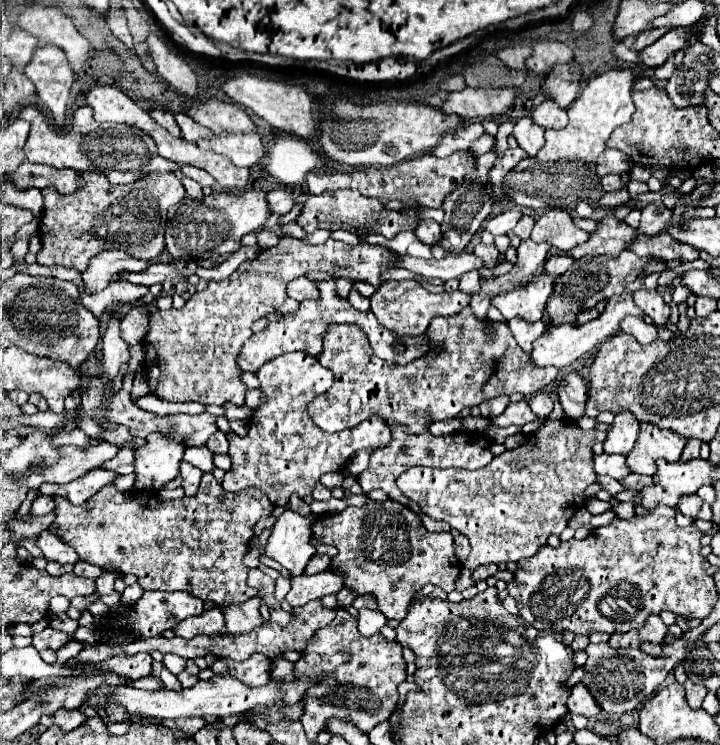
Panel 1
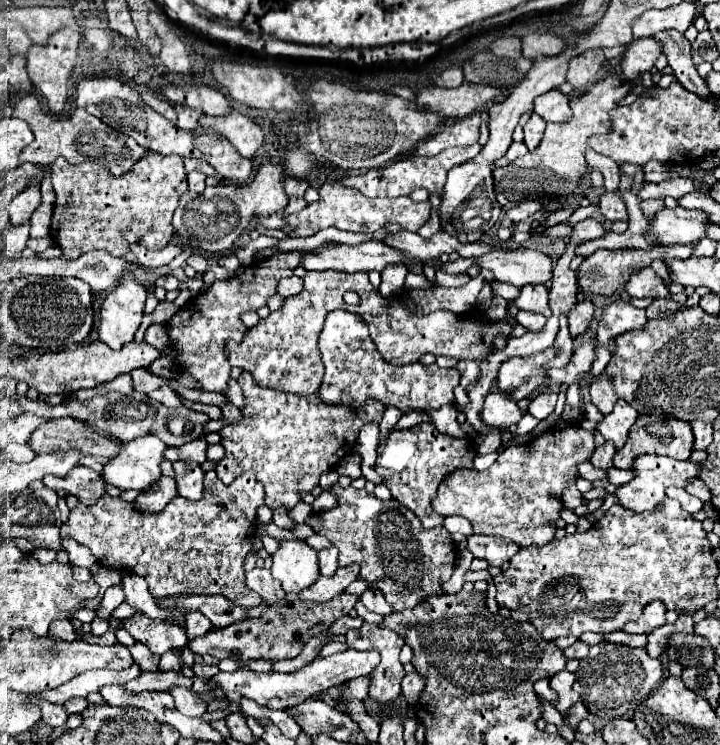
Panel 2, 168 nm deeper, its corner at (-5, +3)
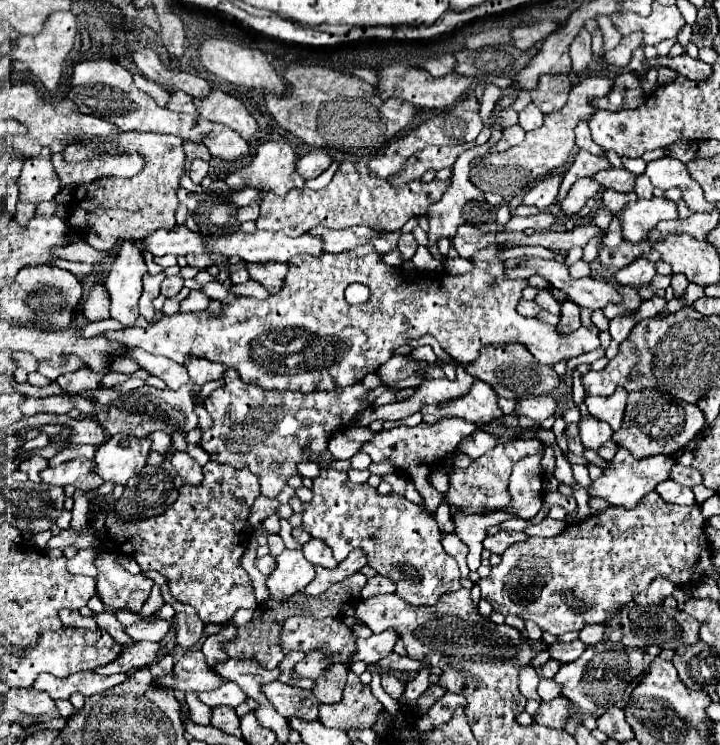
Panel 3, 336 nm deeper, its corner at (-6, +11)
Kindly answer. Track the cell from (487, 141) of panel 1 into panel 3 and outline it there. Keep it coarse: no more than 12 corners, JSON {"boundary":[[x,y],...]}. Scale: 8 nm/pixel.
{"boundary":[[487,83],[480,102],[480,117],[488,121],[502,90]]}

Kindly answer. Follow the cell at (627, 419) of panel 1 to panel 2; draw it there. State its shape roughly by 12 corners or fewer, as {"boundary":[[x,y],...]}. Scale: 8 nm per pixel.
{"boundary":[[618,401],[596,429],[616,449],[626,443],[638,417],[626,401]]}

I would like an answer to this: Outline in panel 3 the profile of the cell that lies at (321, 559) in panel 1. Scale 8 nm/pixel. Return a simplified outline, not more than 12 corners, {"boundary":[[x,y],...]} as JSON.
{"boundary":[[321,539],[303,545],[313,565],[337,567],[329,545]]}

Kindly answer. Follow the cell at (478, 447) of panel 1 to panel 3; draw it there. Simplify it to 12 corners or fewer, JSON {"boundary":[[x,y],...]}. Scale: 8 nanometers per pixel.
{"boundary":[[457,417],[379,431],[361,447],[403,471],[435,513],[429,475],[477,427]]}

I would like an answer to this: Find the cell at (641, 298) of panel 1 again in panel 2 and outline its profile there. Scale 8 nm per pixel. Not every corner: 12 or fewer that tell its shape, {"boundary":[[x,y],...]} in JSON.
{"boundary":[[650,267],[640,269],[624,289],[630,297],[670,297]]}

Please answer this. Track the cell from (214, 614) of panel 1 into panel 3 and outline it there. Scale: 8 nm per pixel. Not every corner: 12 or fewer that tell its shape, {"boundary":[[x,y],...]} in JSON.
{"boundary":[[137,621],[127,627],[135,641],[159,643],[169,631],[169,621]]}

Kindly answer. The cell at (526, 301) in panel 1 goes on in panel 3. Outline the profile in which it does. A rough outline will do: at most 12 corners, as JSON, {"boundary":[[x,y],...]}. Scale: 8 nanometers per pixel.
{"boundary":[[539,289],[535,303],[559,315],[559,305],[549,289]]}

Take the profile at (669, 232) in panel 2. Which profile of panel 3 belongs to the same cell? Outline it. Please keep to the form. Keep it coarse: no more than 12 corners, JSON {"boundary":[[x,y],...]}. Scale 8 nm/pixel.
{"boundary":[[665,197],[637,199],[619,215],[623,239],[639,243],[659,221],[679,219]]}

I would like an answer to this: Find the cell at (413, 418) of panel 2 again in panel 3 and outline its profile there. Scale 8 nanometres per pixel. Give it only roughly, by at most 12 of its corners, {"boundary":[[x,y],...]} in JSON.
{"boundary":[[348,427],[327,448],[347,460],[375,434],[368,427]]}

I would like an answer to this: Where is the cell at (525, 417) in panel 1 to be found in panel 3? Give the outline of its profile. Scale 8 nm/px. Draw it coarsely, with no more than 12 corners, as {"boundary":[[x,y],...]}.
{"boundary":[[475,381],[467,397],[423,407],[425,423],[461,417],[481,425],[503,415],[499,395]]}

